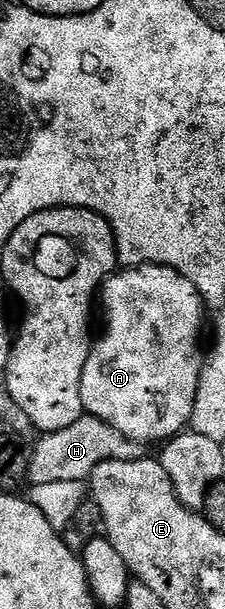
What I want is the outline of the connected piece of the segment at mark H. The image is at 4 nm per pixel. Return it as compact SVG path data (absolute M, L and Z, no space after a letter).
M83 414L76 425L68 429L51 431L41 436L38 444L33 444L30 452L29 482L33 485L49 485L51 481L80 481L86 483L104 461L140 460L147 458L147 444L136 442L111 423L101 421L95 415Z

